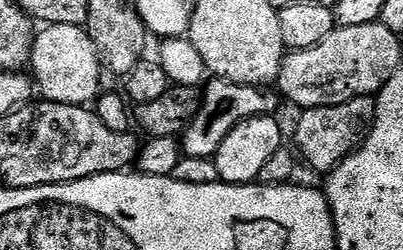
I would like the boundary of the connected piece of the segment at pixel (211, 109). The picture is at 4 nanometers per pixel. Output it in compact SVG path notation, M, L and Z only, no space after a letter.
M219 79L209 80L202 89L200 111L182 135L180 142L183 154L188 157L215 158L218 147L222 147L222 139L226 139L226 135L230 135L230 131L234 131L234 127L240 122L248 121L251 117L275 114L277 94L264 93L268 92L258 85L243 85Z

